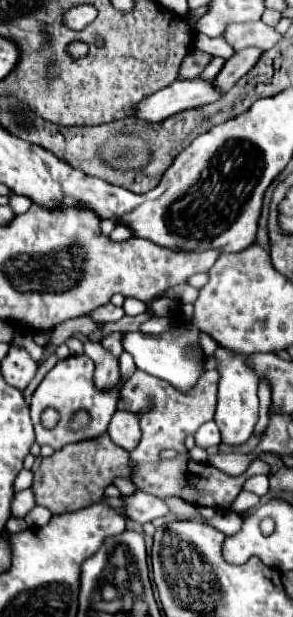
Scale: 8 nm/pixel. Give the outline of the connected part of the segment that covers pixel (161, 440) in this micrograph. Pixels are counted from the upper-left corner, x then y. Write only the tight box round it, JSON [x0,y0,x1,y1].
[117,371,269,511]

